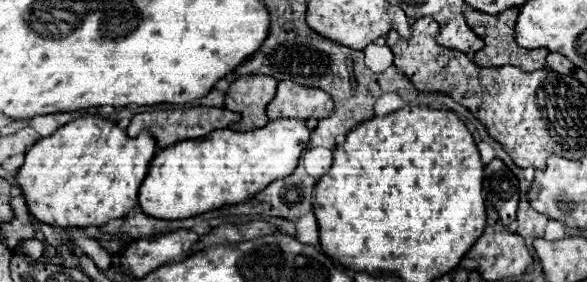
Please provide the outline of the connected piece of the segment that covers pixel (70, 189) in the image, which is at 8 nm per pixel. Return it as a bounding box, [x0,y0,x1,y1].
[16,117,156,227]

